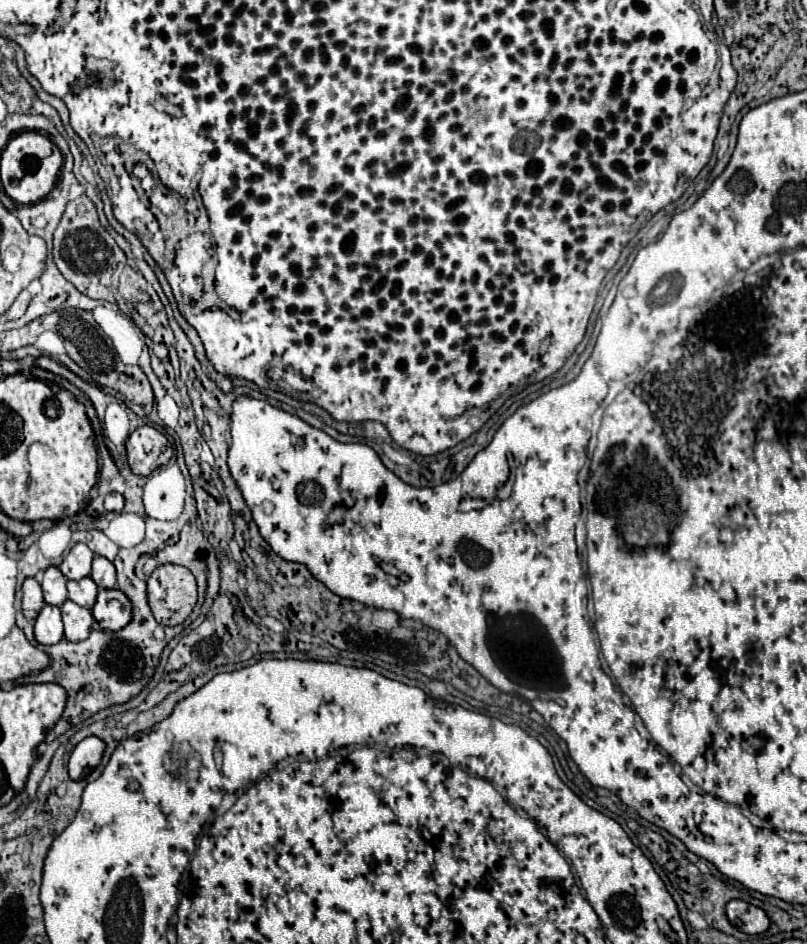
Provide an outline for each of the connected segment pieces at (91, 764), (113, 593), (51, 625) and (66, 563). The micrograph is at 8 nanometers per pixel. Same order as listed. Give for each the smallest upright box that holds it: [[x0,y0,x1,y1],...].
[[69,736,105,780],[93,588,133,632],[35,604,63,644],[59,544,93,580]]

